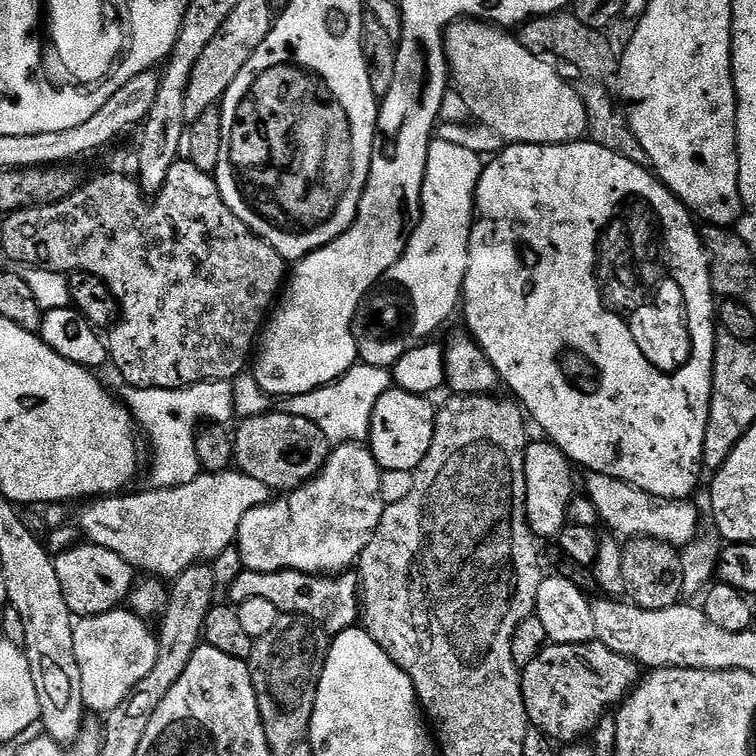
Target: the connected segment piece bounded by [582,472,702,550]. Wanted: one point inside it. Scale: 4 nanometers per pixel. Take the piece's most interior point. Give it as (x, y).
(628, 512)

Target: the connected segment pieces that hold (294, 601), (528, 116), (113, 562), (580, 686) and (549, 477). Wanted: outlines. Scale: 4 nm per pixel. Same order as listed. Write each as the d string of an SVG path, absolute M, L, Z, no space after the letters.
M349 570L343 574L321 574L312 576L309 572L250 572L245 571L235 584L227 589L227 599L233 605L239 606L250 598L263 598L269 600L274 606L278 606L281 614L289 616L305 616L307 620L313 620L319 624L325 632L335 634L344 632L347 628L357 627L362 616L360 606L360 577L355 571Z
M462 19L444 30L443 59L448 59L455 91L466 102L468 115L475 123L490 126L508 144L574 144L585 139L588 115L576 89L560 77L542 58L530 54L515 35L487 22Z
M89 542L80 543L55 557L58 580L61 582L66 605L76 618L112 612L131 597L138 580L137 573L112 550Z
M549 643L528 665L522 668L522 698L526 702L529 725L553 742L567 746L587 737L609 710L623 704L624 697L640 683L641 665L622 654L614 654L605 644L553 644Z
M547 438L533 439L528 445L526 454L524 455L524 469L526 470L526 514L528 515L528 525L530 530L541 541L555 541L559 537L560 531L564 528L568 521L568 511L570 510L571 500L578 495L578 476L574 471L574 465L569 460L567 454L553 444Z

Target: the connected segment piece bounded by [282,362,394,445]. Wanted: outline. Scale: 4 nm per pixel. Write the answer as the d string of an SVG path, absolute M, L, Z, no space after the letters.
M359 362L344 376L339 376L332 384L322 386L318 390L310 390L306 394L289 396L283 401L283 411L294 414L298 418L306 418L314 422L326 434L333 445L359 444L367 441L370 434L370 422L374 414L374 406L378 406L378 398L393 387L391 371L386 368L375 368Z

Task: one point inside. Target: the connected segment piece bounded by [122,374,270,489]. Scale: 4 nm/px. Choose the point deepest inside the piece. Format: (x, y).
(170, 417)

